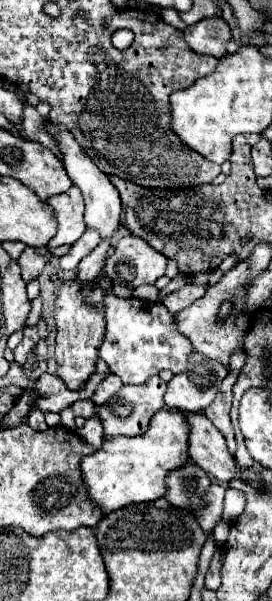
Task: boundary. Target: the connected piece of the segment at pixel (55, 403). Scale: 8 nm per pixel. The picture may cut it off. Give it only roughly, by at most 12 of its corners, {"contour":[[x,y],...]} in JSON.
{"contour":[[44,372],[36,408],[62,412],[76,400],[92,398],[104,376],[94,374],[78,392]]}

